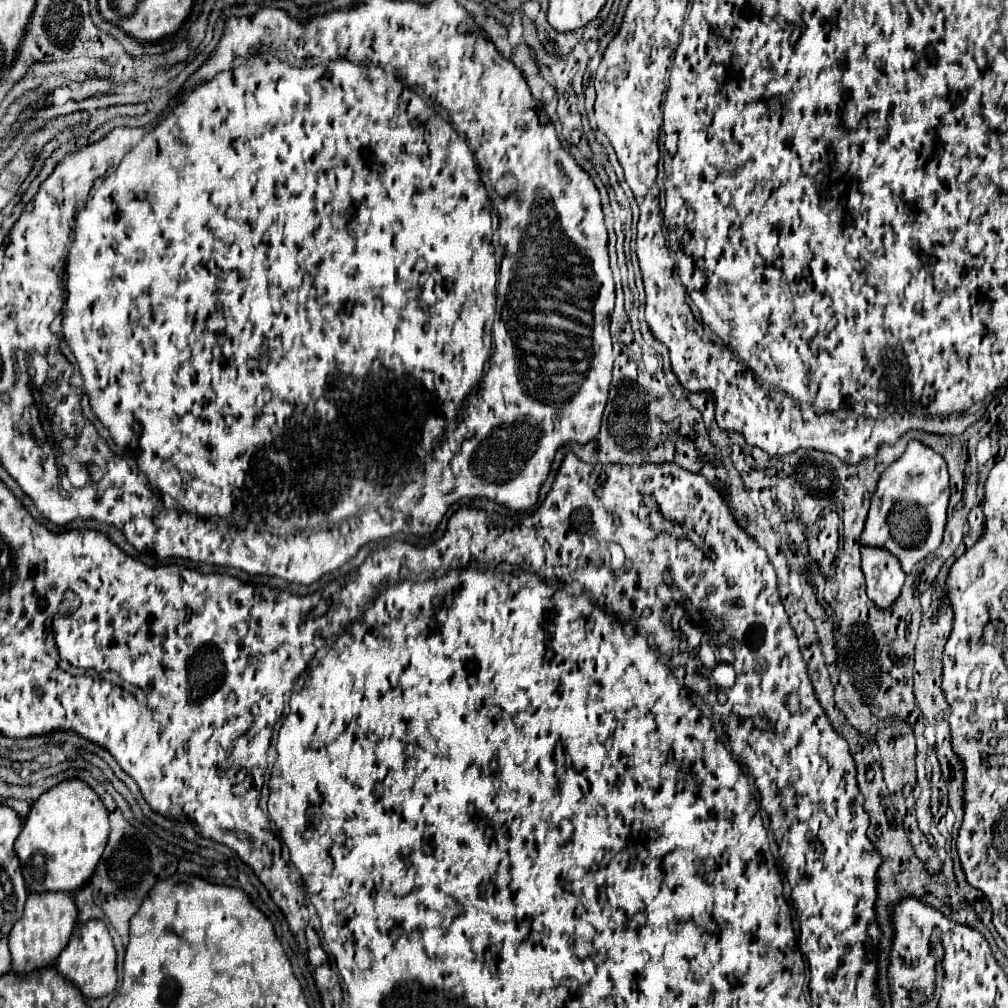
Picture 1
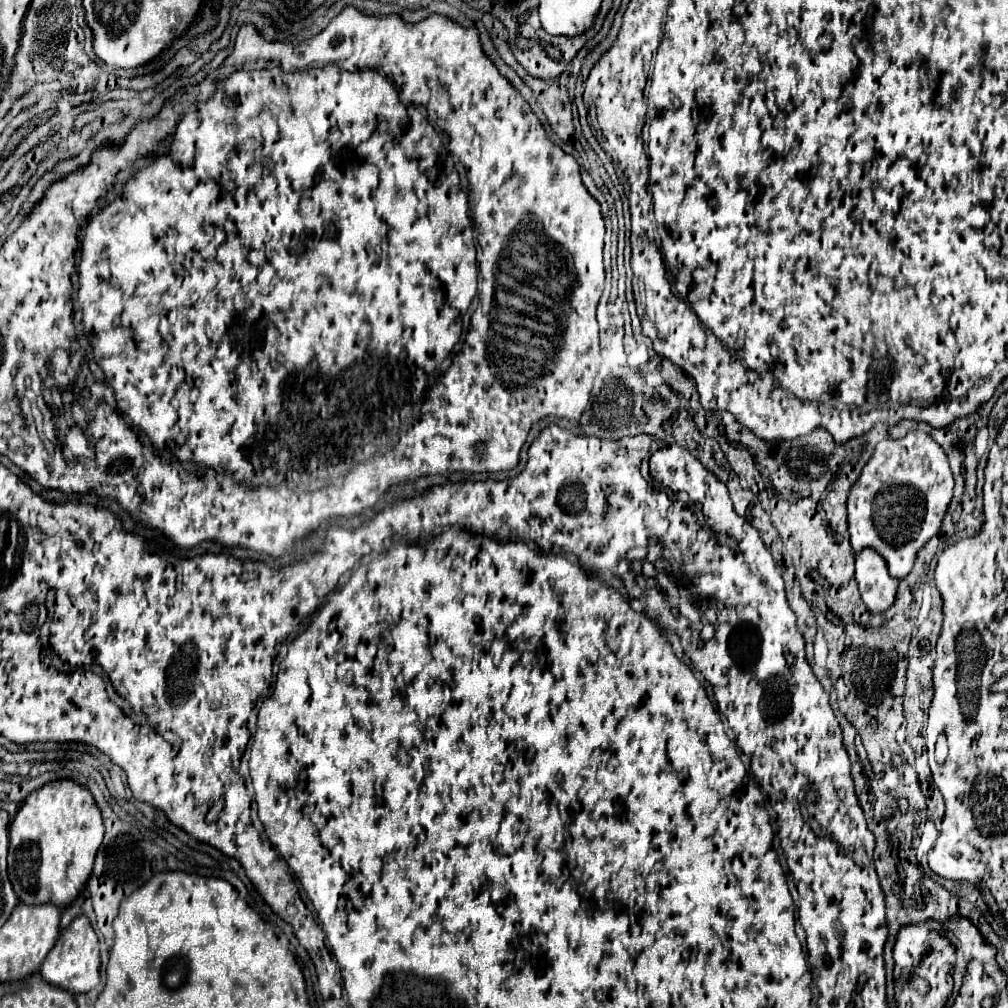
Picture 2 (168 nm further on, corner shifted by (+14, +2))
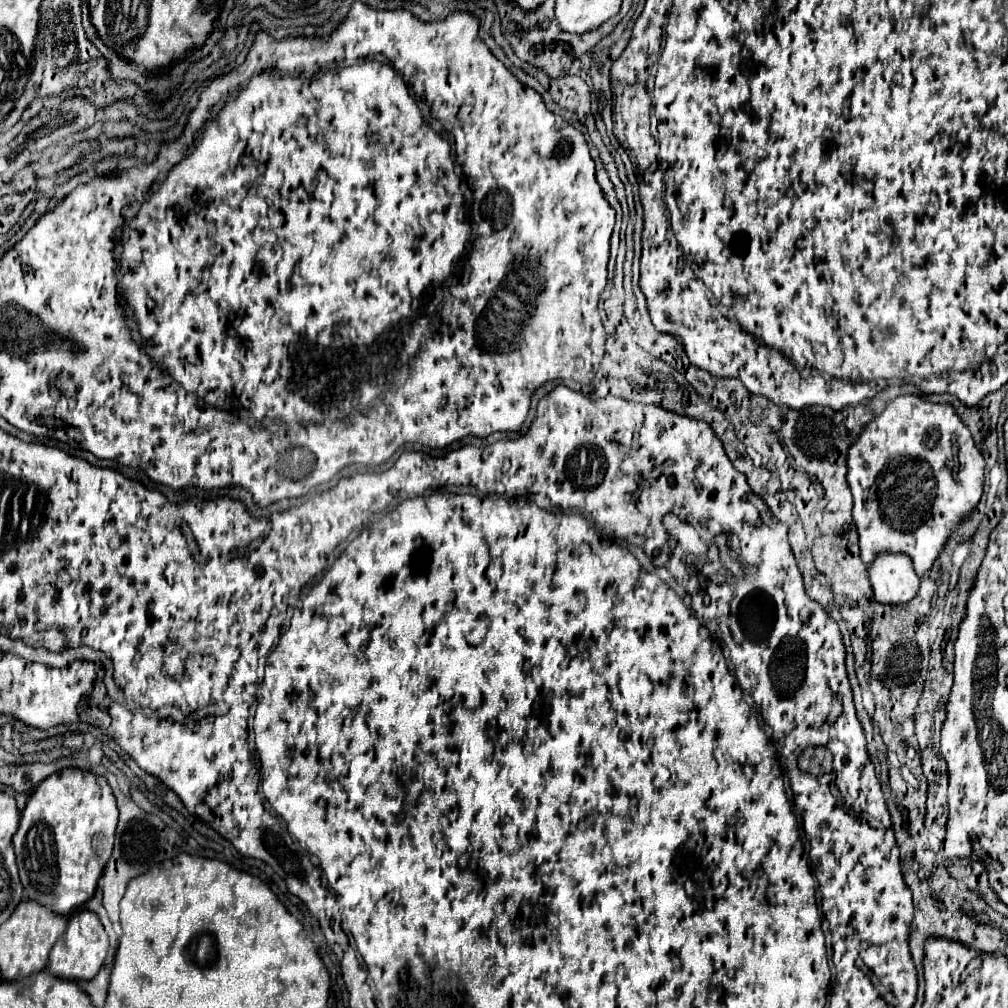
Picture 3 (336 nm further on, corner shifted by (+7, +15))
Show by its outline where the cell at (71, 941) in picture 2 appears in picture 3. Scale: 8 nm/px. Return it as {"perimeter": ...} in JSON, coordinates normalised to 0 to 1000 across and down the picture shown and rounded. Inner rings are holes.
{"perimeter":[[[82,903],[82,905],[76,905],[70,909],[64,927],[53,938],[53,942],[49,946],[47,962],[53,968],[61,968],[64,972],[90,972],[100,962],[102,952],[106,948],[106,942],[108,942],[108,931],[102,923],[98,909],[90,903]]]}

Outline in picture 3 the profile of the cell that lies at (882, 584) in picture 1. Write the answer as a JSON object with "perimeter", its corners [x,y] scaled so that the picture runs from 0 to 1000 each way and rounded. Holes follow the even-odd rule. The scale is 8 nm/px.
{"perimeter":[[[874,548],[860,563],[868,595],[874,599],[898,599],[912,585],[912,571],[898,550]]]}

